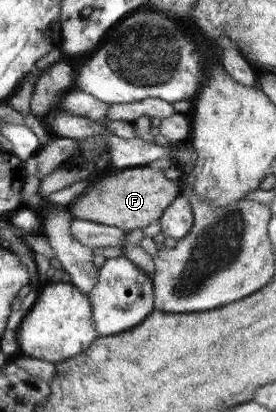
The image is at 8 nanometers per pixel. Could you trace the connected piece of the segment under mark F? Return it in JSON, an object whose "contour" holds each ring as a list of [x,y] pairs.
{"contour":[[[149,166],[125,168],[98,175],[81,195],[68,205],[75,218],[131,232],[158,221],[166,207],[180,195],[180,180],[169,179]]]}

